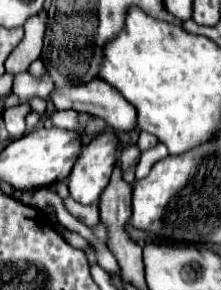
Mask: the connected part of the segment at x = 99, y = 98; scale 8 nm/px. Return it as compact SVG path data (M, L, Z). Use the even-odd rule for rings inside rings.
M101 78L83 86L53 90L51 98L57 110L73 108L77 112L99 116L113 130L129 132L137 128L137 110L133 110L133 106L129 106L129 102L125 102L125 98L121 98L121 94Z

